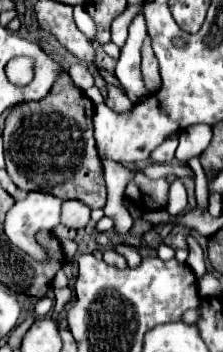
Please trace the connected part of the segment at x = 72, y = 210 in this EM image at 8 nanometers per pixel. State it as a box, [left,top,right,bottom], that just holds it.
[61,200,91,228]

